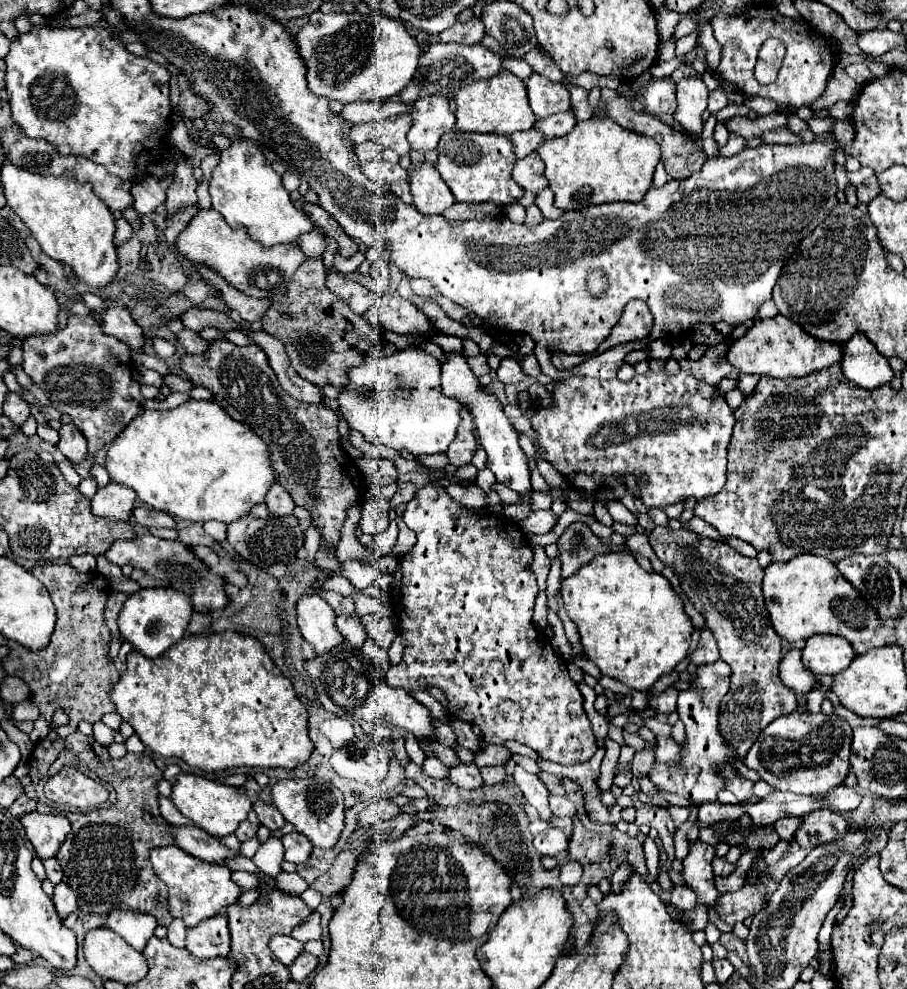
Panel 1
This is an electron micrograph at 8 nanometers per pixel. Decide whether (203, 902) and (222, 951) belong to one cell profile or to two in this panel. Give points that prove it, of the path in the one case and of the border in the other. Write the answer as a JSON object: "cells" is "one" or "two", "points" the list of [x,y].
{"cells":"two","points":[[188,928],[195,927],[195,925],[202,923],[203,921],[205,921],[205,919],[210,919],[211,917],[216,917],[217,915],[225,913]]}

